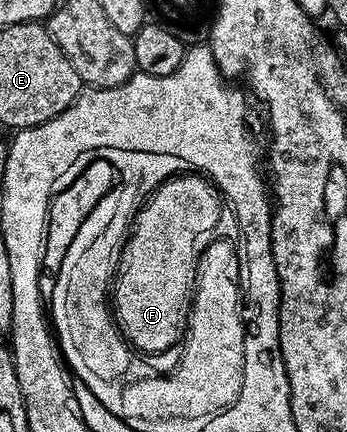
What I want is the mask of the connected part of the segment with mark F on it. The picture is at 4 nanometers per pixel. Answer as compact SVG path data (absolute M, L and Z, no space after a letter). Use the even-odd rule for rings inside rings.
M187 172L167 180L155 195L152 193L142 203L136 213L113 279L113 317L119 332L135 350L147 356L162 355L167 352L162 350L169 349L174 342L176 345L182 339L187 328L187 316L191 312L191 296L196 289L195 274L200 273L199 257L213 240L214 234L211 233L219 222L221 198L206 177Z

